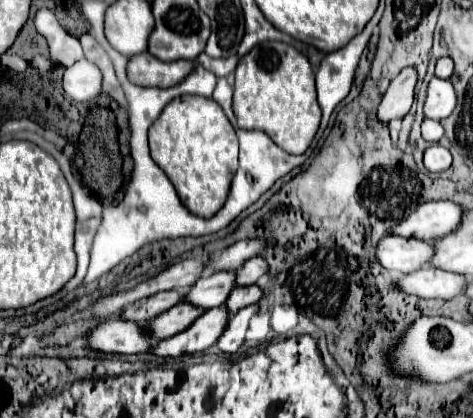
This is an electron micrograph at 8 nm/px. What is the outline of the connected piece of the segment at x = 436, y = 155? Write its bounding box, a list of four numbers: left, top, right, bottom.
[424,145,452,173]

